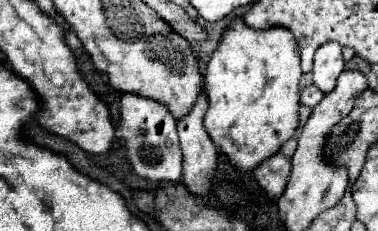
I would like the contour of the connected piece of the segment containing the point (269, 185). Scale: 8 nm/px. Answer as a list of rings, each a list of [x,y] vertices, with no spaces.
[[[273,154],[253,170],[253,176],[271,198],[277,198],[281,196],[289,180],[289,172],[291,172],[291,160],[287,160],[283,154]]]

